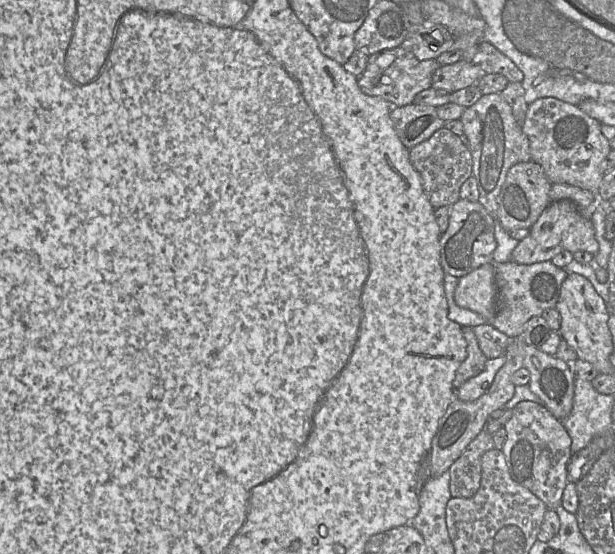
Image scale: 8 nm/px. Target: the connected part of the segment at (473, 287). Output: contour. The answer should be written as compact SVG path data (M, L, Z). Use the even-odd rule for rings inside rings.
M484 264L458 279L454 292L456 304L492 323L497 312L495 264Z

